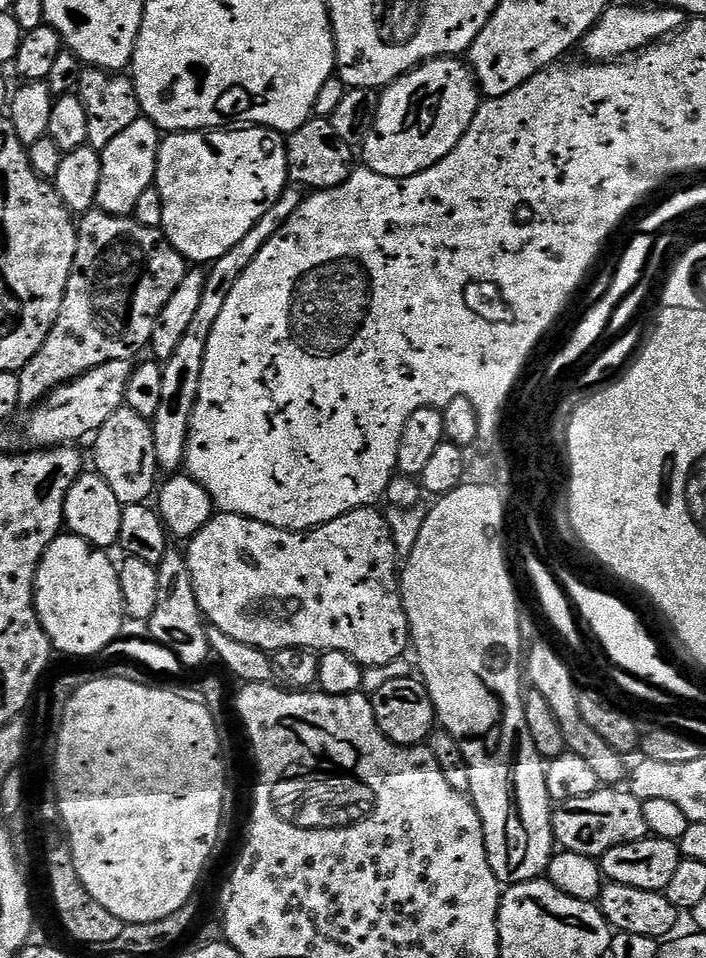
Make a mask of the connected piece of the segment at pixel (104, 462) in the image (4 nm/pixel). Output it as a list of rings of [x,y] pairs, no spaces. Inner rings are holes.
[[[125,406],[110,414],[110,418],[106,418],[99,432],[95,433],[95,440],[95,471],[107,482],[110,490],[114,490],[121,504],[145,503],[158,488],[158,469],[154,458],[154,434],[151,423]]]

